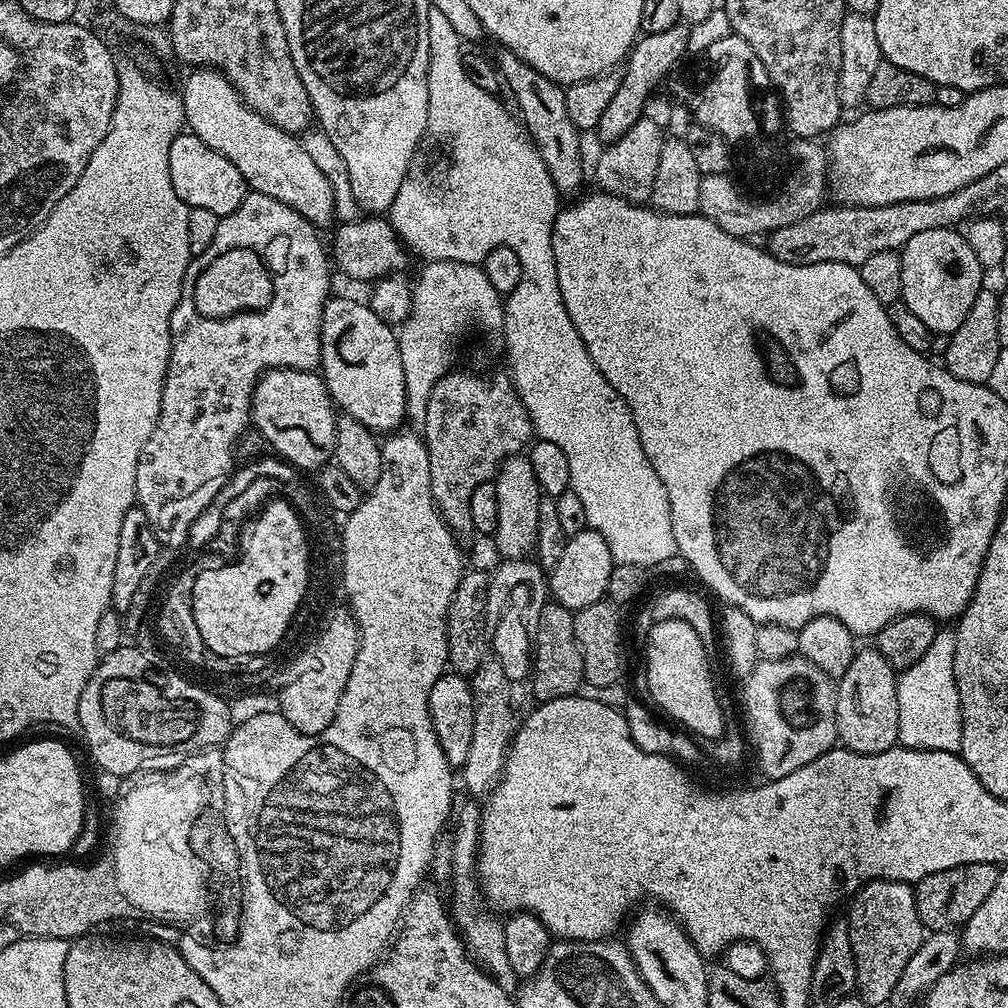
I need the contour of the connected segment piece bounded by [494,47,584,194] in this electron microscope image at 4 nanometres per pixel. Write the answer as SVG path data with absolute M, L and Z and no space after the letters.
M501 47L499 51L494 56L496 70L506 88L512 91L512 96L516 99L515 111L523 123L524 131L531 136L540 152L542 162L546 162L546 170L550 170L550 178L554 178L554 186L561 194L579 193L580 183L584 180L584 152L580 149L582 132L574 126L574 122L570 122L564 88L546 78L546 74L538 74L534 66L522 62L522 58L518 58L518 54L508 48Z

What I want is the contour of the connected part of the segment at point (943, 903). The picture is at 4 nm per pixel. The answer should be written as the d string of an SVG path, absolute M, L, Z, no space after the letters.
M967 864L966 866L954 866L950 870L938 870L938 874L926 874L926 878L915 881L916 909L920 921L924 923L928 932L951 932L959 929L986 902L990 890L994 890L994 884L998 882L1000 868L995 864Z

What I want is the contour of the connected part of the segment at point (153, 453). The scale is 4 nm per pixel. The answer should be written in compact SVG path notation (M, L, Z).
M249 191L242 198L242 206L234 210L234 214L220 217L218 231L214 233L214 239L210 246L202 250L202 254L193 256L188 262L188 269L182 282L182 294L178 298L178 306L174 306L174 314L170 314L170 362L166 370L166 378L162 386L162 402L160 413L156 419L156 429L152 431L152 437L142 446L142 454L138 458L138 478L136 479L136 504L150 518L152 529L161 538L167 538L170 534L170 526L174 523L174 514L171 512L171 503L177 499L189 495L205 480L211 480L212 476L219 475L224 469L233 471L234 449L236 441L249 427L252 419L252 395L256 389L256 382L271 368L293 368L303 372L311 372L320 366L320 327L322 326L322 314L326 302L330 298L332 288L332 272L330 256L326 251L326 244L320 241L321 233L315 224L311 224L298 210L286 206L286 202L278 202L278 198L270 198L270 194L258 194Z

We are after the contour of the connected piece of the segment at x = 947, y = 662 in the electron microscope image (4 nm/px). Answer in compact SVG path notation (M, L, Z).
M937 631L934 642L930 642L930 650L918 658L909 668L899 673L898 686L898 734L899 743L905 748L916 748L920 752L942 750L943 752L959 753L962 742L962 718L960 717L960 695L954 678L954 646L955 631Z

